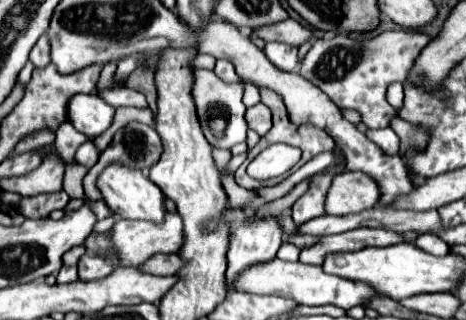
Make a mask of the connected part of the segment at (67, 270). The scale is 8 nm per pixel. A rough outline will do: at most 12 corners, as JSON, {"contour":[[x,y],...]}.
{"contour":[[63,265],[57,283],[77,281],[77,267]]}

